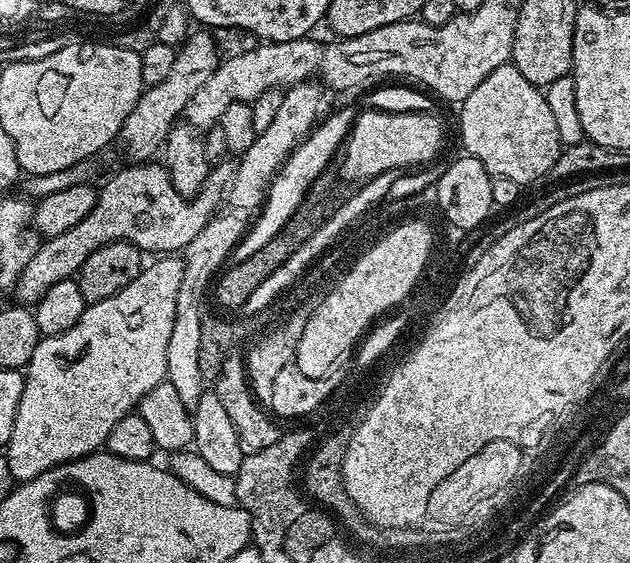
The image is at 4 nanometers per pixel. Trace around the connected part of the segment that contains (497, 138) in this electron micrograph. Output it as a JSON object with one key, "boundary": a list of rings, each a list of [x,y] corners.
{"boundary":[[[512,62],[491,70],[471,94],[460,101],[461,108],[461,144],[468,155],[474,156],[489,171],[490,177],[511,178],[511,182],[522,186],[533,184],[537,179],[548,177],[551,166],[561,156],[563,145],[559,138],[559,129],[555,127],[555,118],[551,115],[551,106],[547,106],[544,91],[537,88]]]}

